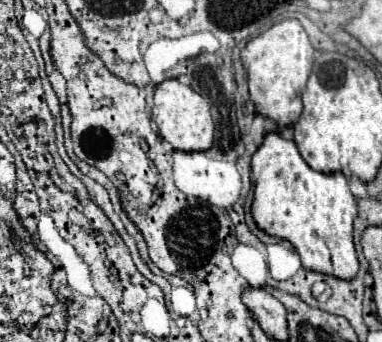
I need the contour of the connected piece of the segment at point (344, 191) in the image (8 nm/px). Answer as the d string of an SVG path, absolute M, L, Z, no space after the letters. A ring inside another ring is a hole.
M277 132L265 134L263 144L253 154L255 196L251 204L253 218L261 230L285 238L301 256L305 268L351 280L357 270L353 246L353 220L357 202L341 172L323 174L313 170L299 154L295 140L285 140Z

